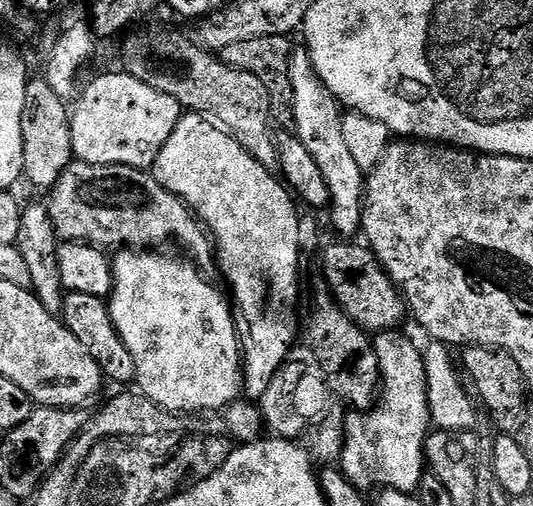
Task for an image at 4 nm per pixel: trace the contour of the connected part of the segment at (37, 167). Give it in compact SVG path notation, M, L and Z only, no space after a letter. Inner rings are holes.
M44 78L29 79L26 86L26 106L22 106L22 150L24 151L24 175L25 181L29 180L36 188L51 190L62 174L74 163L72 151L72 117L66 100L54 92L50 82Z

